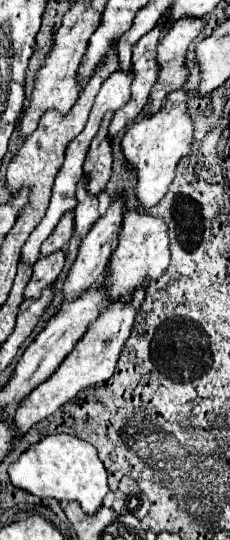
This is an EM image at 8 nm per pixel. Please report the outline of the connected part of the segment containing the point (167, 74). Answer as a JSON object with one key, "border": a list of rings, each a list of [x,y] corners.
{"border":[[[180,18],[160,40],[158,46],[158,80],[152,86],[148,110],[150,114],[158,112],[166,100],[166,96],[182,88],[186,82],[186,70],[184,70],[184,58],[186,50],[192,44],[192,40],[202,32],[204,20],[198,18]]]}

